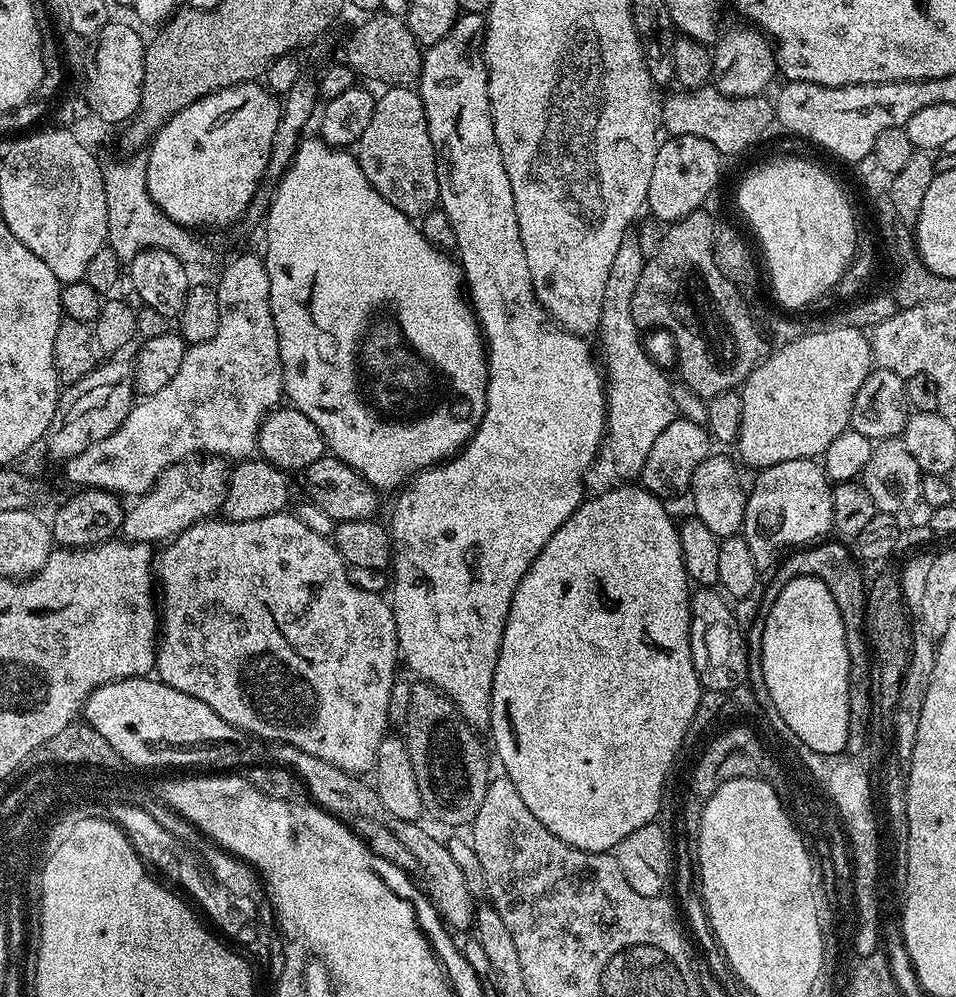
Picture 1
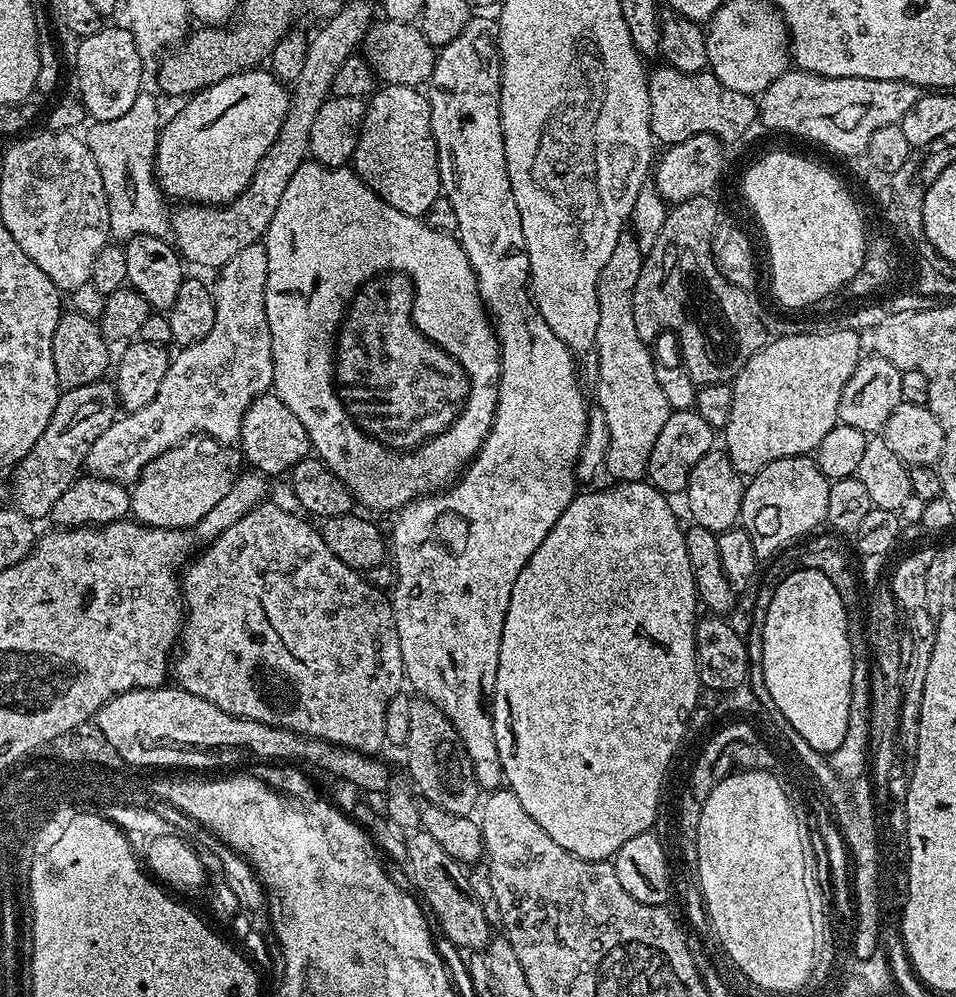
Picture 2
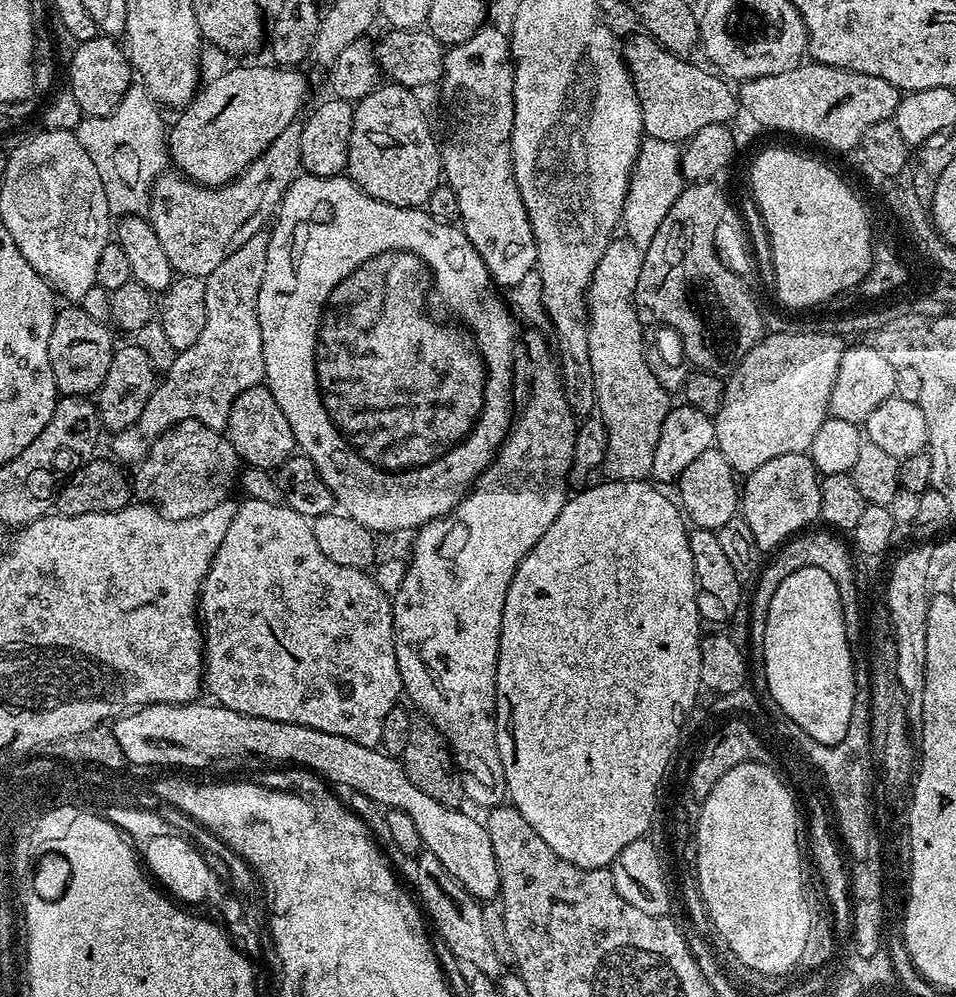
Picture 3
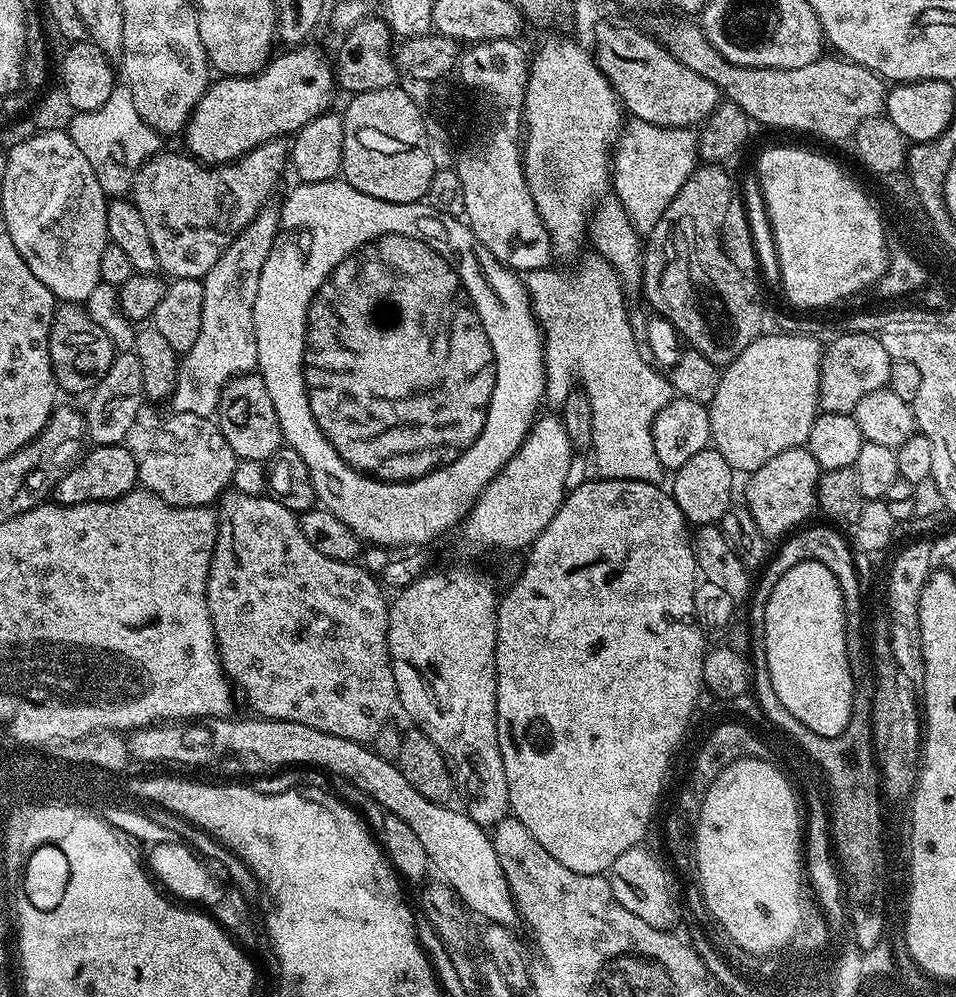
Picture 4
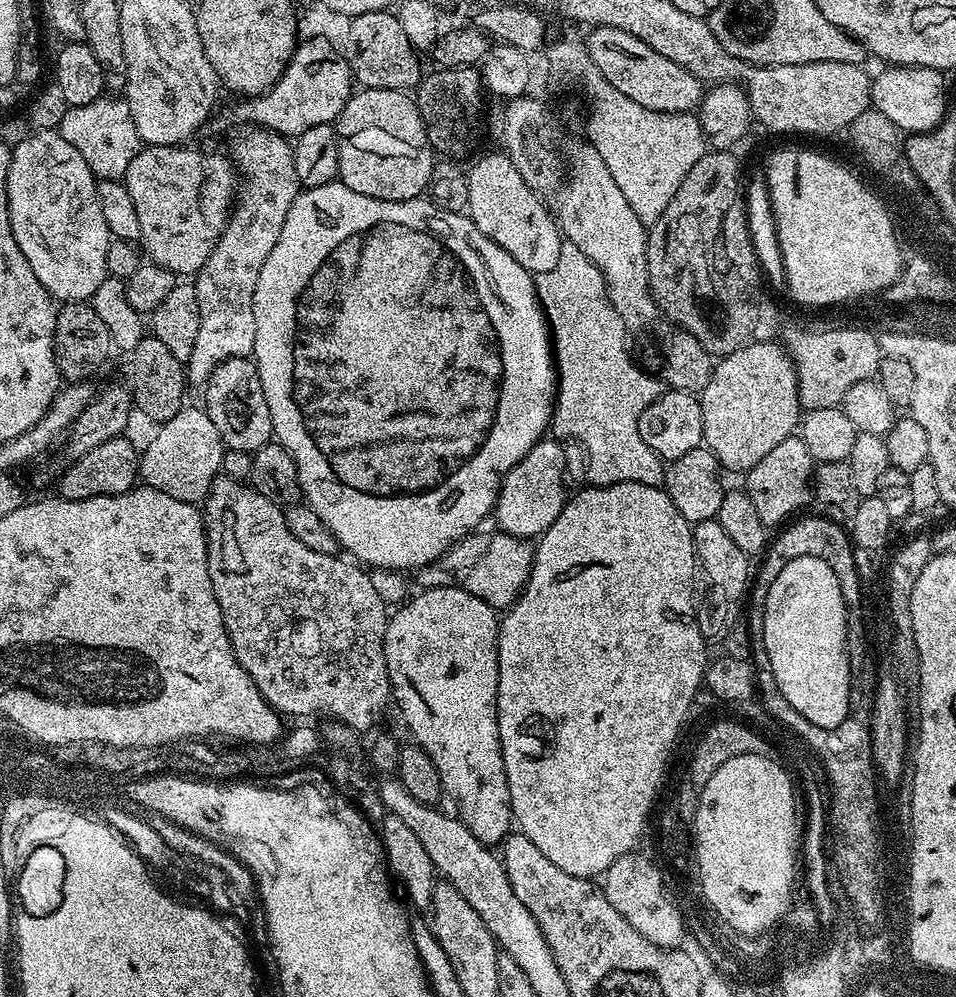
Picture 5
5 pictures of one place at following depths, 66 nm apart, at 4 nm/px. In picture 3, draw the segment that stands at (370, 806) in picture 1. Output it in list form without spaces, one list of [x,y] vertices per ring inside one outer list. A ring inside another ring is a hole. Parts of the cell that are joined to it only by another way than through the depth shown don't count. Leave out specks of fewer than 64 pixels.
[[[421,851],[414,863],[416,863],[414,878],[419,894],[417,897],[432,923],[437,937],[446,942],[446,946],[450,947],[450,952],[455,957],[473,963],[491,980],[500,979],[505,971],[503,966],[505,963],[503,957],[497,954],[493,943],[490,942],[489,932],[486,930],[483,905],[473,899],[469,892],[442,866],[442,862],[434,857],[432,852]]]

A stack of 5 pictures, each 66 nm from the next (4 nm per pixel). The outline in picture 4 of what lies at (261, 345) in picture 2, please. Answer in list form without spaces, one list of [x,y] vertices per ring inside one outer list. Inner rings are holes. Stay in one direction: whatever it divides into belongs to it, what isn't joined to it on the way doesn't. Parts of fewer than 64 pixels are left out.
[[[265,207],[236,235],[218,262],[214,262],[214,266],[203,276],[202,330],[198,330],[198,342],[194,342],[194,346],[190,346],[190,350],[179,357],[176,385],[170,397],[173,413],[193,412],[211,417],[220,407],[221,390],[236,376],[245,376],[256,368],[258,342],[254,338],[254,298],[258,294],[258,278],[262,274],[262,266],[266,266],[266,258],[270,258],[270,250],[278,233],[280,213],[275,207]]]

